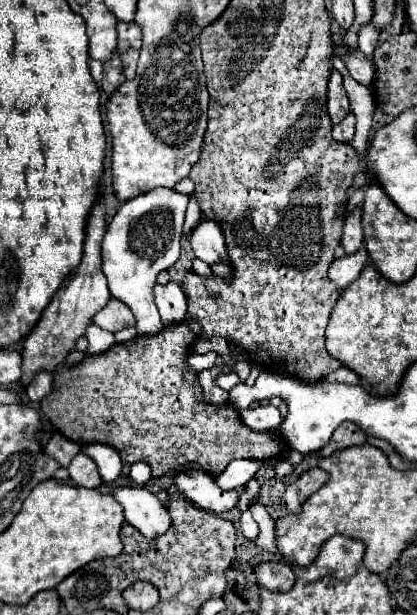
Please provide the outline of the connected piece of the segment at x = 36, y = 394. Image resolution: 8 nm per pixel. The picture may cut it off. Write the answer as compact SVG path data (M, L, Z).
M38 371L30 385L26 385L26 395L30 401L40 401L42 397L52 391L52 373L50 371Z

